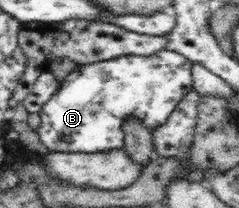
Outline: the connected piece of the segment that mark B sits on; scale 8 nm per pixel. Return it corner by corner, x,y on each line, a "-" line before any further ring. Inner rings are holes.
168,50
159,51
151,57
121,55
111,61
81,64
60,82
59,89
42,105
38,113
41,118
39,139
51,152
97,153
121,149
124,147
124,133
121,127
127,117
136,117
147,129
155,129
165,123
177,103
193,90
192,65
191,60

